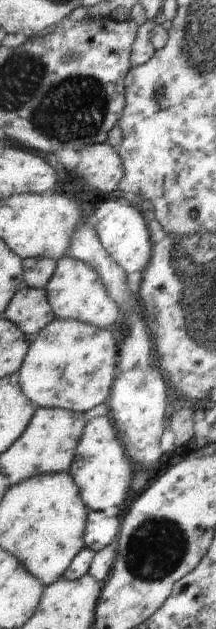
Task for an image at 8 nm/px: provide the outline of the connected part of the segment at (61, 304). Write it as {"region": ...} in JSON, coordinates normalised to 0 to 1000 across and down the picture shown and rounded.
{"region":[[[324,405],[282,410],[259,423],[255,436],[213,458],[222,477],[241,483],[259,506],[296,509],[384,509],[431,518],[505,521],[569,507],[569,496],[500,464],[463,436],[407,418]]]}

